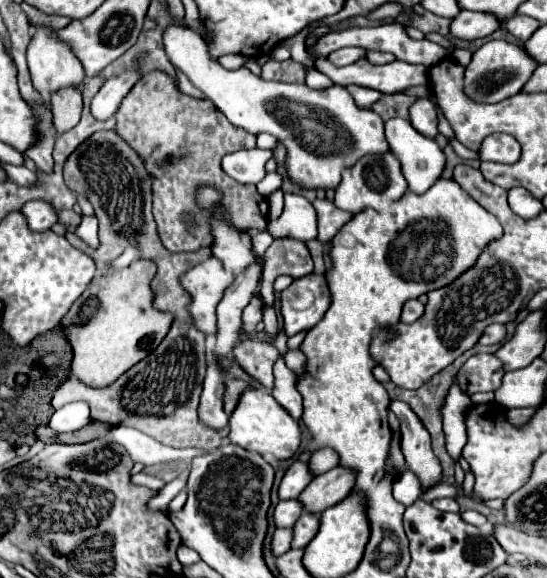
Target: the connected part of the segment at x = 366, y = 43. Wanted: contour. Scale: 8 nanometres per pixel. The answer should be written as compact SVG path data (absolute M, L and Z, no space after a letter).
M384 23L384 25L378 25L378 27L358 27L358 25L350 25L346 29L340 29L340 31L332 31L328 35L324 35L320 39L320 43L308 51L308 55L314 59L314 53L322 53L322 55L330 55L332 51L336 49L342 49L342 47L364 47L368 51L388 51L388 53L394 53L396 59L400 61L408 61L408 63L420 63L420 65L436 65L440 59L444 59L448 55L446 49L442 49L440 45L428 41L428 39L422 39L422 41L414 41L406 35L404 27L400 23Z

